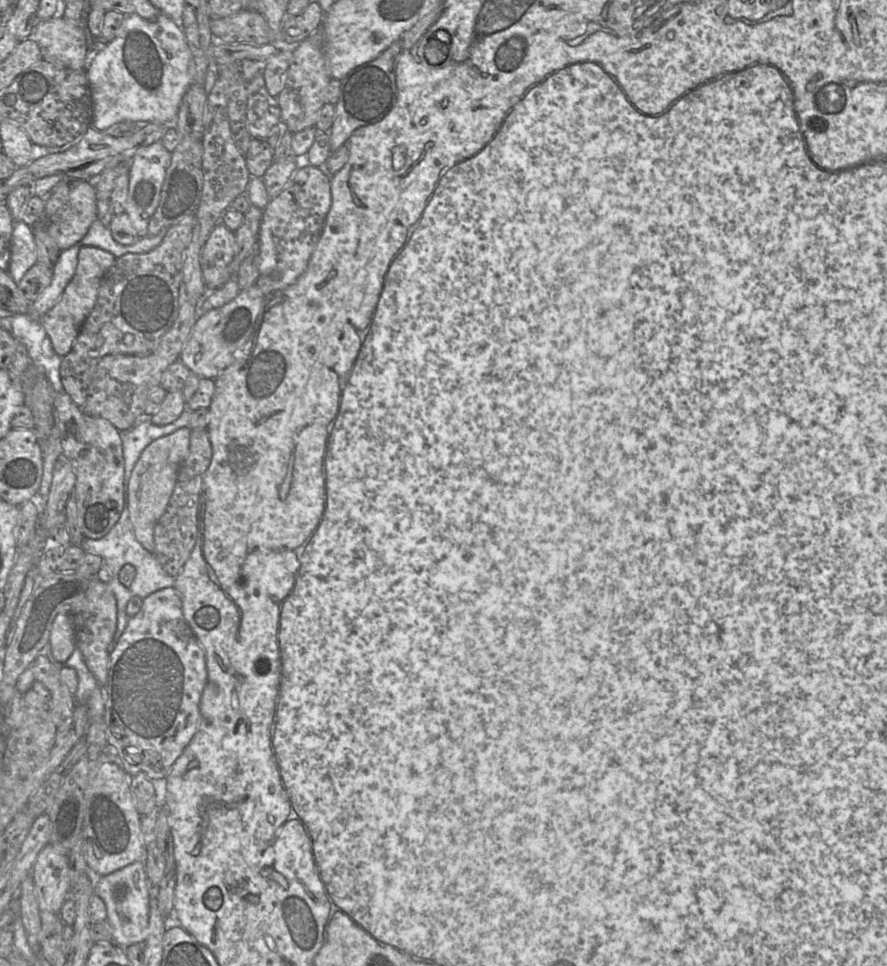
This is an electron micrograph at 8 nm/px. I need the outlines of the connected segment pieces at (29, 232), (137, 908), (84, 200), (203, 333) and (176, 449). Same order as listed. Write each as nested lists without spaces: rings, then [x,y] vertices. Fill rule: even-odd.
[[[15,221],[11,238],[11,255],[8,273],[18,283],[37,263],[37,247],[33,229],[24,221]]]
[[[136,861],[113,873],[101,876],[94,886],[94,894],[99,896],[106,906],[107,922],[112,928],[113,941],[122,948],[142,943],[146,937],[150,887],[145,863],[141,861]]]
[[[64,179],[45,197],[47,231],[61,251],[70,248],[88,232],[97,219],[97,190],[93,181]]]
[[[255,284],[241,290],[228,304],[200,315],[179,360],[191,373],[215,380],[233,362],[236,353],[252,334],[265,297]]]
[[[182,427],[175,432],[151,442],[141,453],[129,481],[129,516],[138,542],[154,554],[154,529],[164,514],[174,491],[180,466],[186,459],[190,446],[191,429]]]

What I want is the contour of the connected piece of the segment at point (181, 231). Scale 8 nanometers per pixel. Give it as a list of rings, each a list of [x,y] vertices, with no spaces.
[[[190,215],[169,227],[162,242],[151,251],[116,258],[101,279],[94,308],[60,366],[63,388],[77,406],[85,404],[89,385],[102,357],[109,354],[147,356],[172,327],[178,316],[183,265],[195,223],[196,215]]]

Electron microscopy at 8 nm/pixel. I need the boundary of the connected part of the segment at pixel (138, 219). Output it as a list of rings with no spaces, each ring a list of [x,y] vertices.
[[[161,141],[139,149],[128,164],[129,187],[125,212],[141,238],[147,236],[149,220],[157,209],[166,170],[171,162],[171,153]]]

